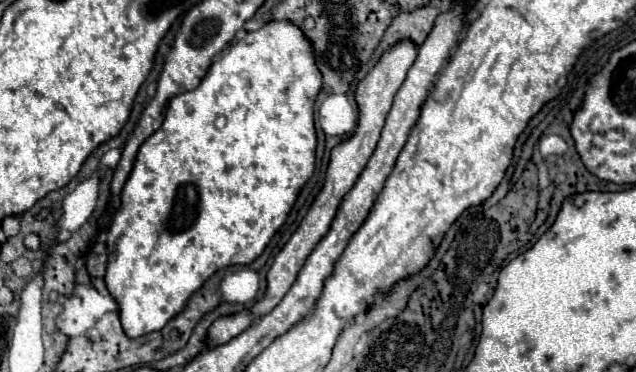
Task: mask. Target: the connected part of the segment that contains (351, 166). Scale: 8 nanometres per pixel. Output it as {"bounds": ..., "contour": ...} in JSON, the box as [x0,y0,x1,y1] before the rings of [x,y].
{"bounds":[205,38,417,348],"contour":[[[401,38],[397,40],[389,50],[385,50],[377,64],[369,70],[369,74],[357,84],[355,88],[355,100],[357,100],[357,106],[359,106],[359,122],[357,122],[357,130],[353,132],[351,138],[343,140],[341,144],[337,144],[333,150],[331,150],[331,158],[329,158],[329,166],[327,166],[327,172],[325,172],[325,184],[321,188],[321,192],[317,194],[315,202],[311,204],[307,216],[301,220],[299,228],[293,232],[293,236],[289,238],[289,242],[283,246],[283,250],[275,256],[273,260],[273,266],[269,268],[269,274],[267,274],[267,290],[263,294],[263,298],[259,302],[253,304],[253,308],[247,308],[247,310],[241,310],[233,316],[221,316],[217,318],[209,330],[207,330],[207,336],[205,336],[205,344],[207,348],[215,348],[215,346],[221,346],[225,342],[229,342],[231,338],[239,336],[247,326],[251,326],[251,322],[267,312],[271,312],[275,308],[275,304],[279,304],[279,300],[287,294],[287,290],[291,288],[291,284],[295,282],[295,276],[299,272],[299,268],[303,266],[303,262],[307,260],[307,256],[313,252],[315,244],[327,234],[327,228],[331,226],[331,220],[335,218],[335,212],[341,204],[341,198],[349,192],[349,188],[355,184],[355,180],[359,178],[359,174],[363,172],[365,164],[369,162],[377,142],[379,142],[379,134],[381,134],[381,128],[385,124],[385,116],[387,112],[391,110],[391,102],[397,94],[397,90],[401,88],[405,76],[407,76],[407,70],[411,68],[411,64],[415,62],[417,58],[417,46],[409,40],[409,38]]]}

